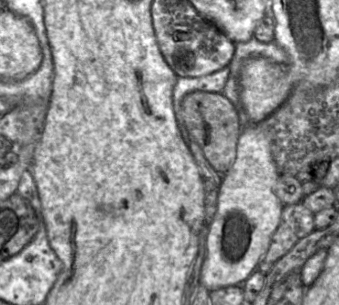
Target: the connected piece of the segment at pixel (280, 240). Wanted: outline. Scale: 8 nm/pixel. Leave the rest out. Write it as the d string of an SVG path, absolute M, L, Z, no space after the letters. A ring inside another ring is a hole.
M301 202L284 205L280 223L273 233L269 248L257 266L267 274L273 265L302 238L309 235L314 228L314 214Z

